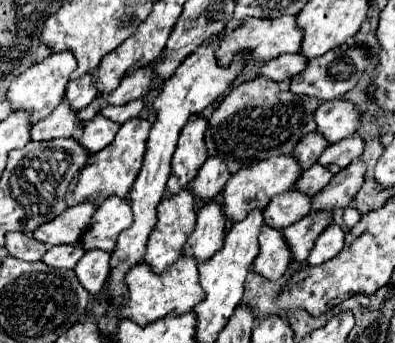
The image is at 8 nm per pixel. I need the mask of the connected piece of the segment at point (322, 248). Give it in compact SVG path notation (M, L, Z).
M332 223L326 227L326 231L316 239L314 249L310 251L310 257L306 259L308 265L322 265L336 257L344 247L344 231Z

